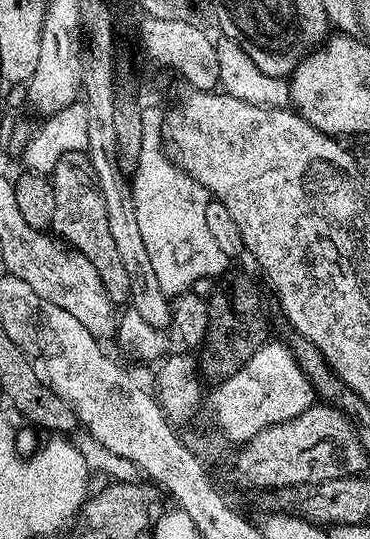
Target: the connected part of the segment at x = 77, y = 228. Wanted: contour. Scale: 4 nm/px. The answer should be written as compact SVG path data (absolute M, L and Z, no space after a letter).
M72 158L61 159L50 175L55 197L51 231L83 256L90 258L90 264L94 266L94 270L98 270L98 276L102 278L102 286L113 304L127 305L130 278L126 275L126 266L122 266L118 245L114 243L114 234L110 232L106 202L96 186L95 175L85 165L84 169L74 161L76 160Z

